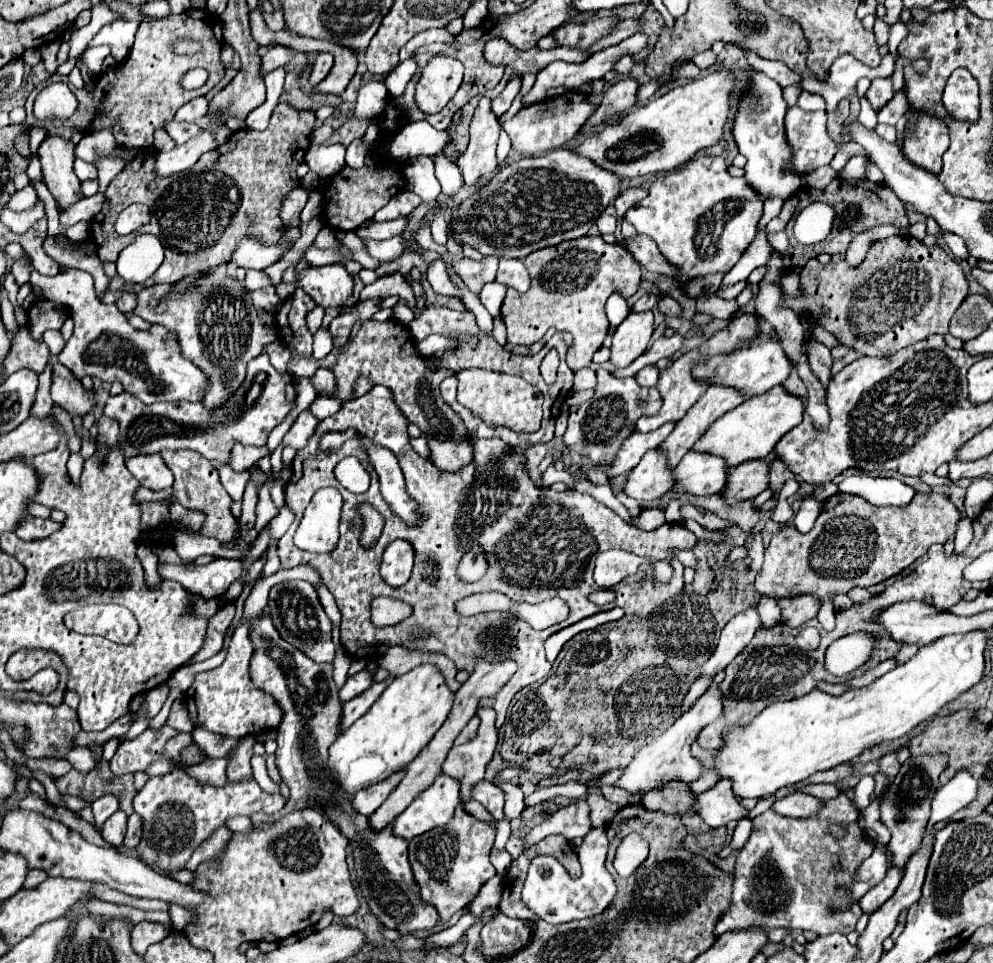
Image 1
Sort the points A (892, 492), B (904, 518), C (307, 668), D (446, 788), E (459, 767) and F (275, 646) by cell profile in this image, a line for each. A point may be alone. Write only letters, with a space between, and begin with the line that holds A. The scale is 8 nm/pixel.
A
B
C F
D
E

